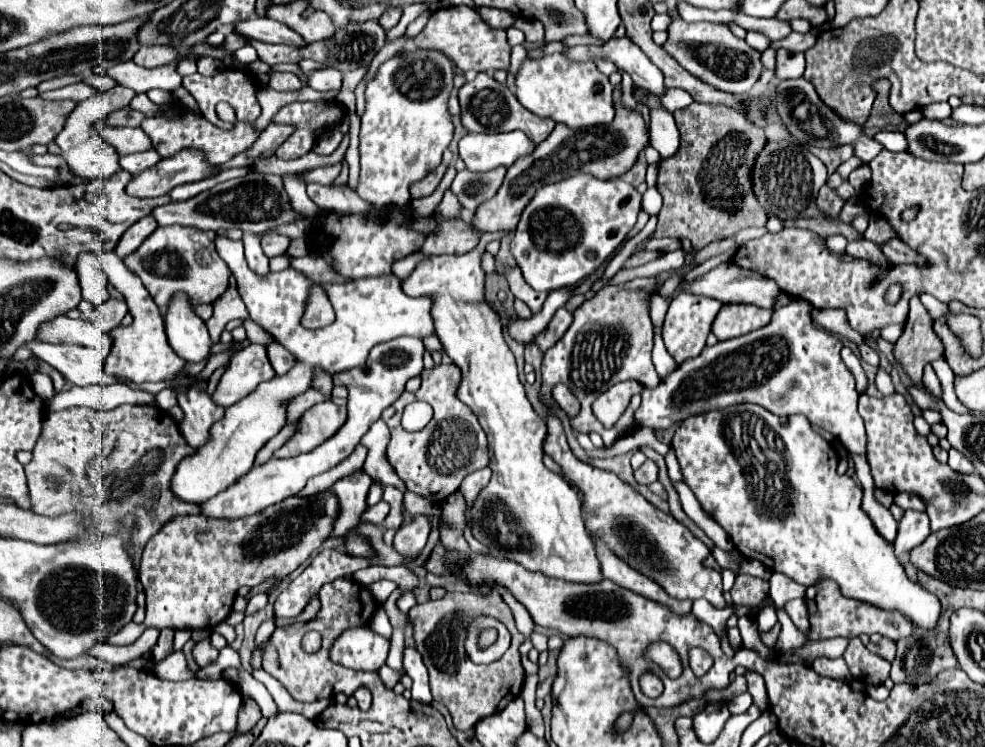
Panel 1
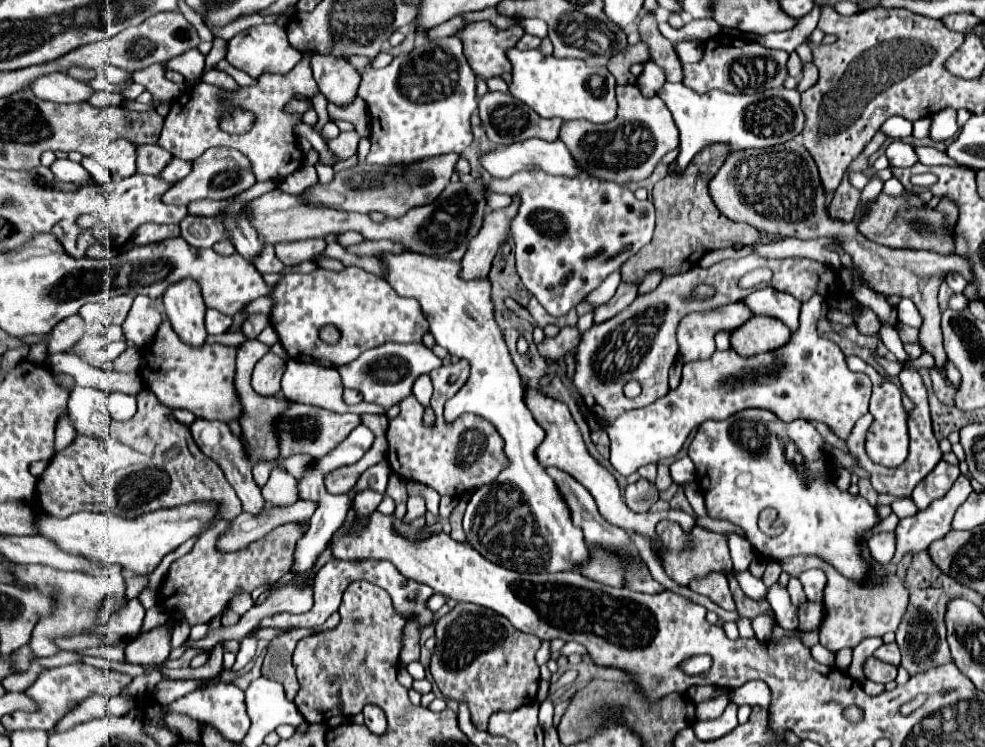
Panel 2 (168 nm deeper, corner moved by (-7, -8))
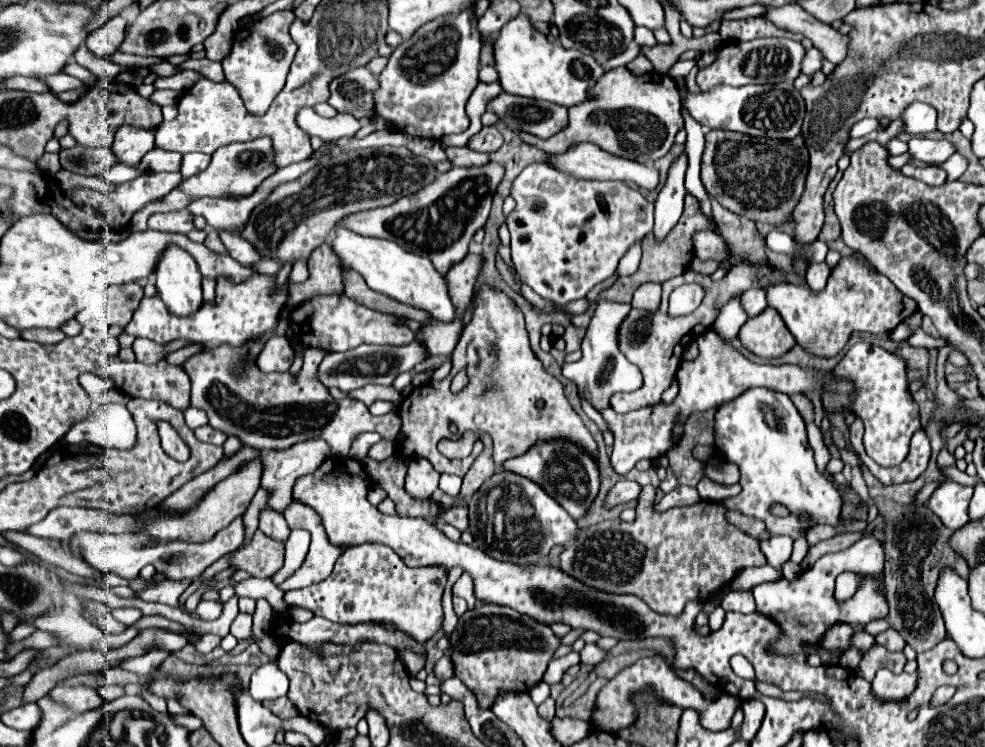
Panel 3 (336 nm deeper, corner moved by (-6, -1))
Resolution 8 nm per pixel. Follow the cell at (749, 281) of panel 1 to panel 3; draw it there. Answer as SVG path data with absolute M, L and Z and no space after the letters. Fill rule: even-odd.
M845 256L839 260L839 264L833 268L833 274L829 274L827 286L821 292L811 290L807 284L799 286L783 282L767 290L767 300L769 306L781 314L797 344L805 352L819 358L837 356L855 330L865 330L869 334L889 334L897 324L913 314L911 300L903 296L895 284L887 280L887 276L869 270L855 256ZM907 304L907 316L901 316Z

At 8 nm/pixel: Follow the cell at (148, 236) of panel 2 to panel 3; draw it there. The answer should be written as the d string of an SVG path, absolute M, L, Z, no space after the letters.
M187 210L181 212L167 212L167 214L153 214L149 218L149 228L159 232L181 232L187 234L193 230L193 216Z

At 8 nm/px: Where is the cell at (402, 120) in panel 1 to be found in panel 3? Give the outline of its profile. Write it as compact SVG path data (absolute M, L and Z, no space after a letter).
M475 4L459 12L459 16L439 16L431 24L423 24L411 40L393 50L387 68L377 76L381 84L375 92L379 116L393 122L397 130L419 138L441 140L447 134L465 132L469 128L465 104L479 84L479 48L481 34Z

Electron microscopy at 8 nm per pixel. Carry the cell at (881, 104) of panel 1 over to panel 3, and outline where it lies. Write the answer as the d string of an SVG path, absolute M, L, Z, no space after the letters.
M838 171L833 182L829 184L827 192L825 192L825 202L823 202L825 224L823 224L823 230L819 234L819 240L823 240L823 242L833 242L833 240L837 240L841 236L841 226L839 226L839 220L837 220L837 216L833 212L833 198L831 198L831 194L833 194L833 190L835 190L835 186L837 186L842 176L843 172Z

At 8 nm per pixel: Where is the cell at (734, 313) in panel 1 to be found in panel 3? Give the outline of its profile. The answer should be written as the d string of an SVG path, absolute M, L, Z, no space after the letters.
M767 308L767 312L749 318L739 330L739 338L749 352L765 360L781 358L795 346L795 338L773 308Z

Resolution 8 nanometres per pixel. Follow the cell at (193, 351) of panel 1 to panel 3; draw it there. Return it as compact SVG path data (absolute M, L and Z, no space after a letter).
M171 244L167 252L161 252L157 266L157 292L165 306L177 316L189 316L203 304L201 272L195 258L189 252Z

